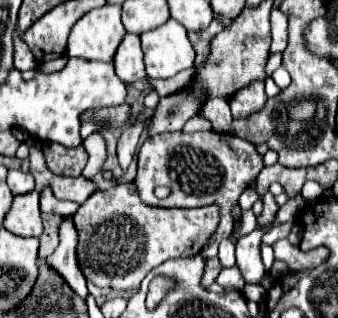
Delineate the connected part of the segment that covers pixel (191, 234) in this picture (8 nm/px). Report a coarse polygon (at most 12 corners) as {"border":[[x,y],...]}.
{"border":[[135,181],[73,215],[87,281],[137,291],[197,255],[215,205],[145,207]]}

